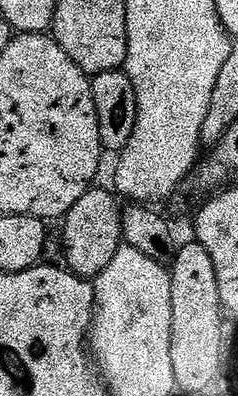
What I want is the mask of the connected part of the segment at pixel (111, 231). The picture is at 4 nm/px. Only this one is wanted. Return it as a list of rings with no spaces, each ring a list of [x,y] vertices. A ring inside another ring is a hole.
[[[94,186],[83,194],[83,198],[79,198],[79,202],[75,202],[75,206],[71,206],[71,210],[65,213],[63,223],[65,223],[65,232],[63,231],[63,239],[65,242],[65,264],[69,271],[74,272],[76,276],[86,278],[96,278],[100,276],[103,270],[107,270],[107,266],[111,266],[111,258],[115,258],[115,254],[123,247],[123,233],[121,231],[121,217],[123,215],[122,205],[117,205],[118,197],[112,191],[104,192],[100,186]]]

